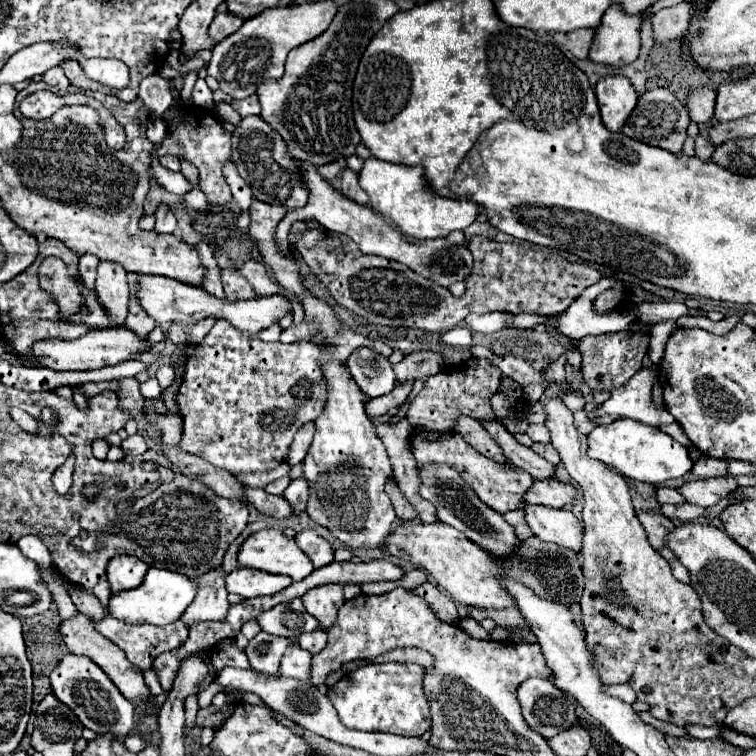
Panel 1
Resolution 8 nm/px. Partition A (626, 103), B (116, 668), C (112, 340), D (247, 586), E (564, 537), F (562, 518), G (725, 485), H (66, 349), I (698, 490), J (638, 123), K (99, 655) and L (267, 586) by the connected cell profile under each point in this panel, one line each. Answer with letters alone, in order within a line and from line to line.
A
B K
C H
D L
E F
G I
J

